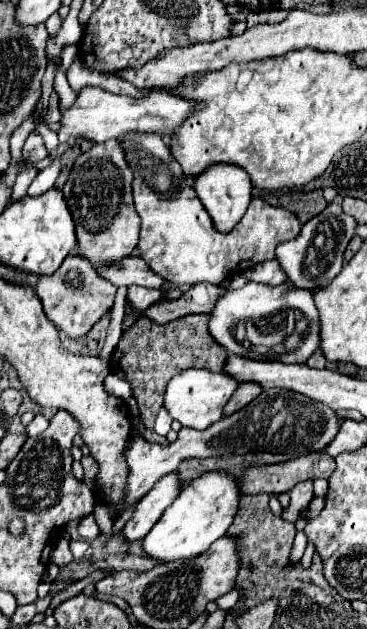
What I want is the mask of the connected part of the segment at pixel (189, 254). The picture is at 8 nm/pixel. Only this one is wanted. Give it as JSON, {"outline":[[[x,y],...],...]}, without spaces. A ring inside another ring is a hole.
{"outline":[[[124,134],[120,140],[128,152],[128,164],[134,170],[134,204],[142,218],[136,248],[152,272],[166,282],[172,282],[174,286],[194,286],[198,282],[218,286],[228,278],[228,264],[238,270],[242,262],[260,264],[272,260],[280,242],[298,236],[300,222],[296,214],[280,206],[270,206],[262,198],[252,198],[236,228],[226,234],[218,232],[160,134]]]}

